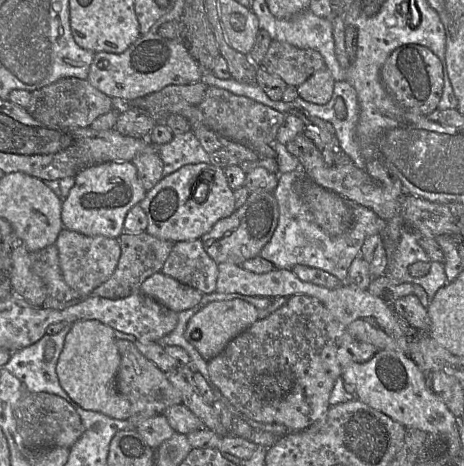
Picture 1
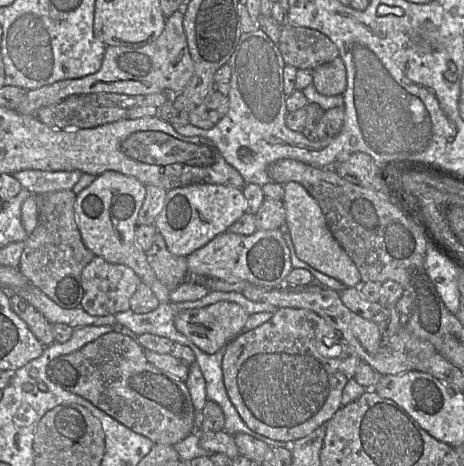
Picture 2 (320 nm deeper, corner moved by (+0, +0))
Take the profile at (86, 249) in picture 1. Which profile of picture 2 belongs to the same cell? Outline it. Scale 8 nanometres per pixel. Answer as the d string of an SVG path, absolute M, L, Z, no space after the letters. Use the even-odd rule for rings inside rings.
M95 256L82 270L81 282L83 297L80 307L92 316L107 316L130 310L130 299L142 281L130 267Z

